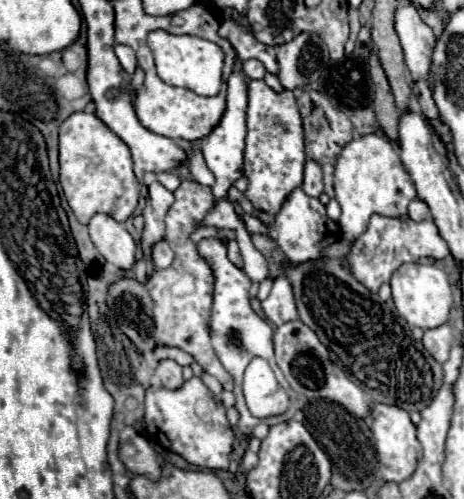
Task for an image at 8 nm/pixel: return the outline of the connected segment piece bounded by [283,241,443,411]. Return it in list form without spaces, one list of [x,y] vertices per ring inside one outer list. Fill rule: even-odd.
[[[337,241],[323,249],[321,259],[299,265],[283,261],[283,271],[293,287],[299,319],[317,333],[321,343],[329,349],[331,361],[367,393],[369,401],[397,405],[405,411],[421,411],[441,387],[441,365],[425,353],[419,341],[411,339],[407,321],[403,317],[397,321],[391,305],[383,305],[381,315],[379,295],[369,289],[365,295],[365,287],[353,279],[345,265],[349,245],[351,243]]]

